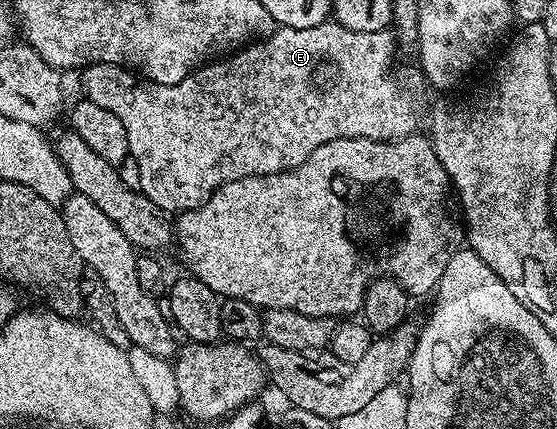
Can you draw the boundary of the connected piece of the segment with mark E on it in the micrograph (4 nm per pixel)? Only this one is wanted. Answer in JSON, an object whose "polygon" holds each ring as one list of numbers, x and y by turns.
{"polygon":[[327,19,323,25,307,29,275,28,271,37,255,41,246,48,239,49,237,53,211,60,189,73,184,79,180,79,180,83,175,85,148,81,145,77,122,68,121,65,87,65,85,69,81,70,80,77,82,77,82,89,86,92,83,93,85,100,96,103,96,107,104,107,104,111,112,111,112,115,116,115,116,119,120,119,120,123,124,123,124,132,128,134,130,157,136,159,136,164,140,166,140,192,148,199,152,199,152,203,156,203,158,209,167,214,171,213,170,215,177,215,186,212,187,209,200,207,224,183,246,177,244,171,238,169,238,127,256,127,254,131,250,131,250,135,248,135,250,139,246,137,246,141,260,141,260,145,264,145,264,151,268,153,268,159,270,159,270,153,274,147,274,167,288,166,284,167,284,173,295,169,300,163,304,163,304,159,308,159,308,155,312,155,312,151,316,151,316,147,320,147,324,143,332,143,332,139,363,137,373,141,398,141,415,132,419,126,414,101,394,82,394,77,390,74,390,64,394,61,394,45,396,46,396,38,390,29,382,29,379,33,348,31,348,27,338,24,333,19]]}

